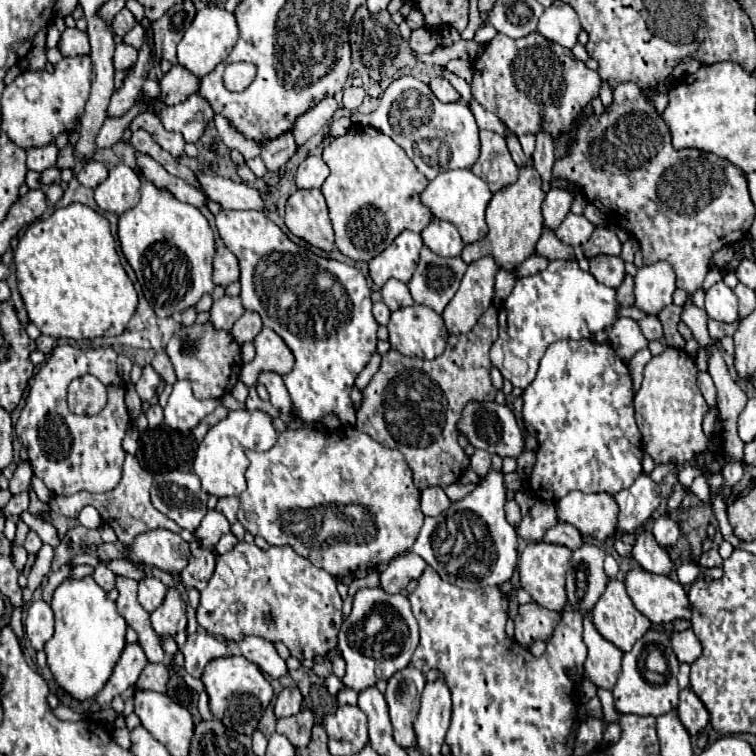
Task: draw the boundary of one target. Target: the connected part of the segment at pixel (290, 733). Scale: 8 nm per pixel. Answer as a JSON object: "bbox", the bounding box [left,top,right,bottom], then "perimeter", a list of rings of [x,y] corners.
{"bbox":[277,711,313,749],"perimeter":[[[299,711],[297,715],[277,721],[277,733],[285,735],[293,743],[293,747],[297,747],[297,749],[303,749],[309,745],[311,727],[313,727],[313,713],[311,711]]]}

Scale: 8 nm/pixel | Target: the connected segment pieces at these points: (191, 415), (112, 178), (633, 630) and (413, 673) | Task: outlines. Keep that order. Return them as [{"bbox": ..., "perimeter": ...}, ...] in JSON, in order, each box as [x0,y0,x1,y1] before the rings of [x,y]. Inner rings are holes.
[{"bbox":[165,381,221,431],"perimeter":[[[177,381],[165,405],[165,425],[175,431],[191,431],[201,419],[213,413],[221,405],[221,399],[195,399],[187,381]]]},{"bbox":[95,165,141,215],"perimeter":[[[115,165],[109,169],[109,177],[95,189],[95,201],[99,209],[123,215],[139,203],[141,179],[135,169],[127,165]]]},{"bbox":[591,579,651,651],"perimeter":[[[611,579],[605,593],[591,611],[597,631],[621,651],[629,651],[645,635],[651,621],[639,613],[625,591],[625,583]]]},{"bbox":[385,665,425,749],"perimeter":[[[409,665],[407,669],[397,671],[397,675],[393,675],[387,683],[385,699],[391,713],[393,737],[401,747],[417,749],[413,723],[419,711],[421,691],[425,687],[425,675]]]}]

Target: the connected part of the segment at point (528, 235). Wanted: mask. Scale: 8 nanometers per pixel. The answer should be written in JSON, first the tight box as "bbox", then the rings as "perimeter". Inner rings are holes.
{"bbox":[461,167,545,269],"perimeter":[[[523,167],[515,183],[505,185],[491,197],[485,211],[489,233],[481,241],[465,245],[461,259],[465,263],[471,263],[489,255],[495,259],[497,267],[503,267],[503,269],[515,269],[517,265],[521,265],[529,255],[535,253],[535,243],[543,229],[543,215],[541,215],[543,199],[545,199],[545,193],[541,189],[539,173],[533,167]]]}

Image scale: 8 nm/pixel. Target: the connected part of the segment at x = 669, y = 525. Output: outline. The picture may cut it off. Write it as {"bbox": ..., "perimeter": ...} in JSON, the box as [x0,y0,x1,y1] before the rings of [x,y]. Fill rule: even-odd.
{"bbox":[651,515,681,549],"perimeter":[[[659,515],[659,517],[653,521],[651,531],[653,531],[657,543],[659,543],[661,547],[665,547],[665,549],[667,549],[667,547],[673,547],[673,545],[677,543],[679,535],[681,535],[677,523],[675,523],[671,517],[665,517],[665,515]]]}

